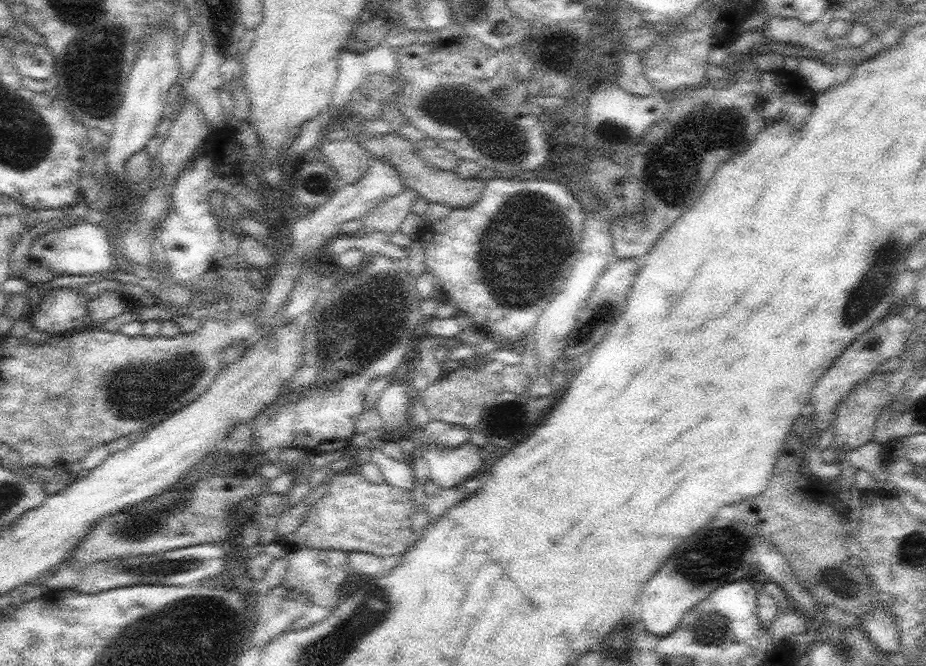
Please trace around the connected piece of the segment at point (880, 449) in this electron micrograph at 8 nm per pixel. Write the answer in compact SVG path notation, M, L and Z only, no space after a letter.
M868 442L858 449L854 456L845 454L843 449L838 449L837 460L848 460L857 470L867 471L877 480L886 480L889 477L887 468L881 458L884 455L884 447L878 442Z

